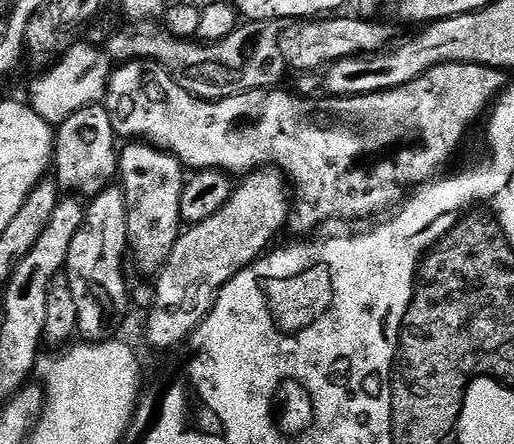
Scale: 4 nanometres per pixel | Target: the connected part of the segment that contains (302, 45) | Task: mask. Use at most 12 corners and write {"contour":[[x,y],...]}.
{"contour":[[362,16],[298,20],[282,35],[287,67],[319,70],[395,41]]}

